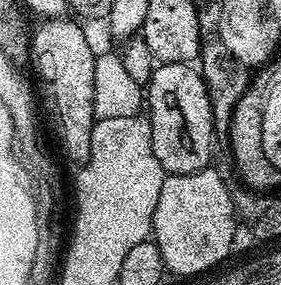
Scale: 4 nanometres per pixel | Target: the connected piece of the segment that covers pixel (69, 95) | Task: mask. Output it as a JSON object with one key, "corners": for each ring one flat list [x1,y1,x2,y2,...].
{"corners":[[59,16,39,21,32,34,32,62,38,65,38,74,46,81,50,89,50,98,54,101,54,110,58,113,58,122,62,125,62,150,75,164,88,160,92,148,92,128,96,121,93,110,93,68,96,50,90,47,86,34,77,26,77,21,69,22,69,17]]}

